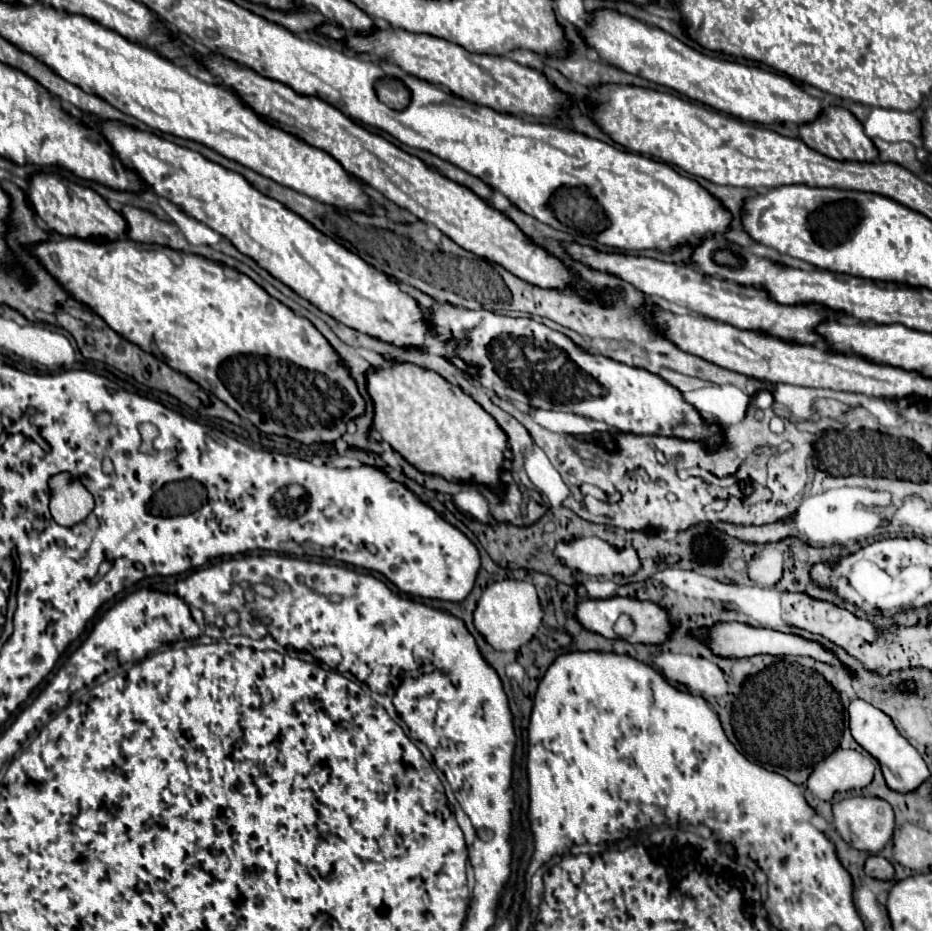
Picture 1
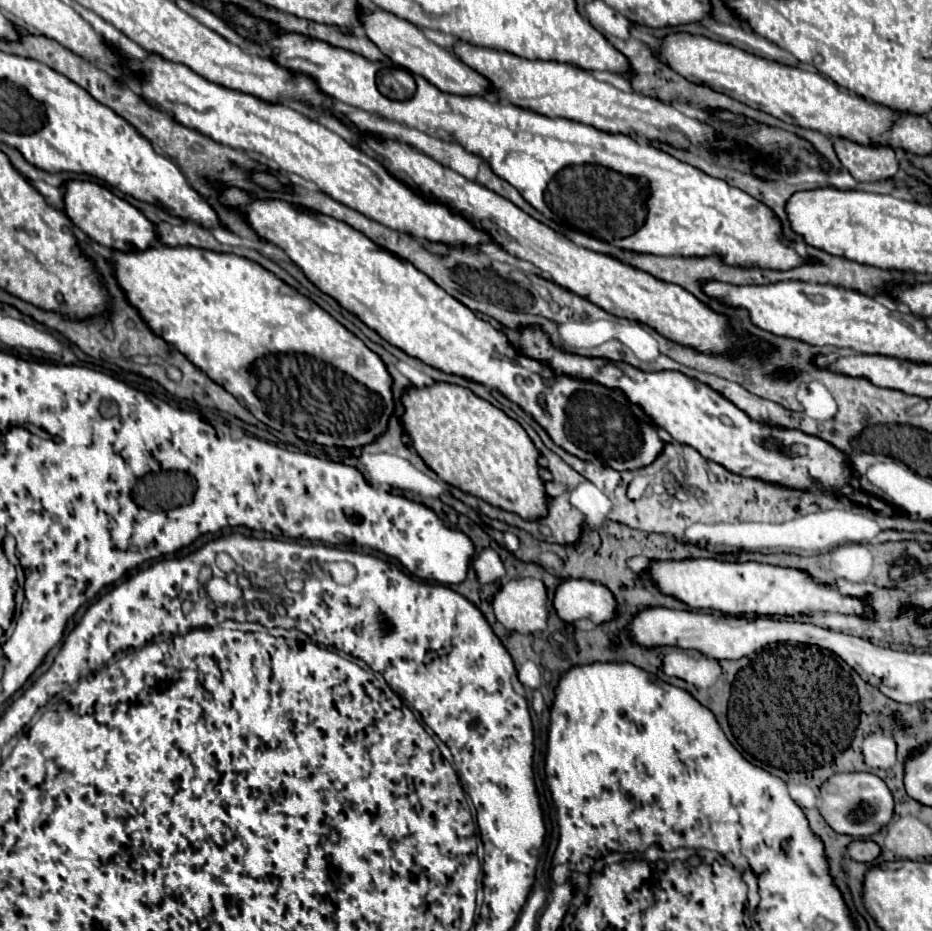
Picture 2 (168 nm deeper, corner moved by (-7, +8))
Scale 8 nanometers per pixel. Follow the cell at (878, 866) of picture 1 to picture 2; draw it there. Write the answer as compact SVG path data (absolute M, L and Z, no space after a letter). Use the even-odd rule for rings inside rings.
M852 840L848 844L848 854L858 862L872 862L880 854L880 846L872 840Z

